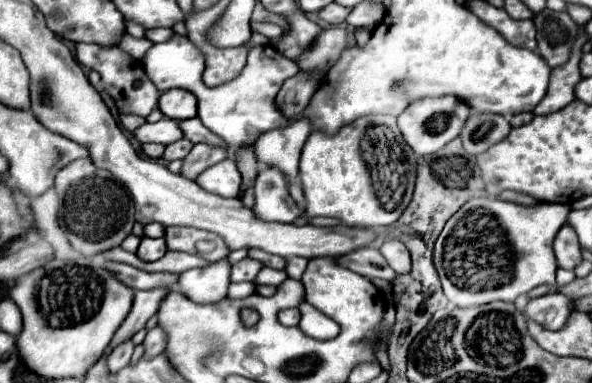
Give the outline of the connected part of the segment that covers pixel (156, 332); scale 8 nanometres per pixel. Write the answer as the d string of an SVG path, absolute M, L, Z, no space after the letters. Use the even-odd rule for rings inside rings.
M157 325L153 327L147 337L145 337L145 355L157 355L157 353L163 353L165 351L165 345L167 345L167 333Z

